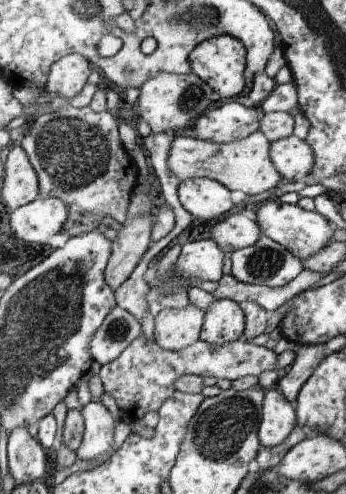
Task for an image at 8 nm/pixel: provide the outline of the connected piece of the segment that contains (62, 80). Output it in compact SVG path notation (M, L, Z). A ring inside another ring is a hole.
M77 53L70 54L58 61L50 70L44 90L59 95L59 101L65 103L78 95L90 76L90 62Z

